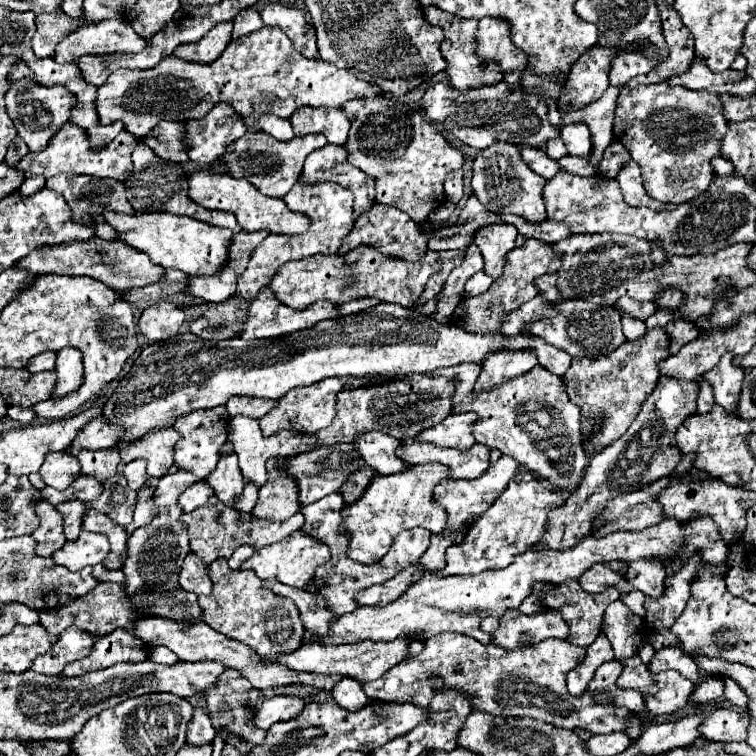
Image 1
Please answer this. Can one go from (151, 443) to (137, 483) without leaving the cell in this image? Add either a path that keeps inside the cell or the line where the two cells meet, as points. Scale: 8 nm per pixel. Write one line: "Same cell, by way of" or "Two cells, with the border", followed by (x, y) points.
Two cells, with the border (120, 469), (124, 468), (124, 466), (127, 463), (130, 463), (135, 459), (144, 459), (146, 461), (147, 475), (150, 476)

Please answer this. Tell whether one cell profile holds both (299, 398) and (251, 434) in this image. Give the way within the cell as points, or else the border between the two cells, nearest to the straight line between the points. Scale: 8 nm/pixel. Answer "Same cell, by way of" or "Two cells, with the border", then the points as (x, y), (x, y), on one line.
Two cells, with the border (258, 420), (263, 437), (270, 437), (282, 430), (294, 431), (300, 434), (307, 434), (308, 436), (314, 434)

